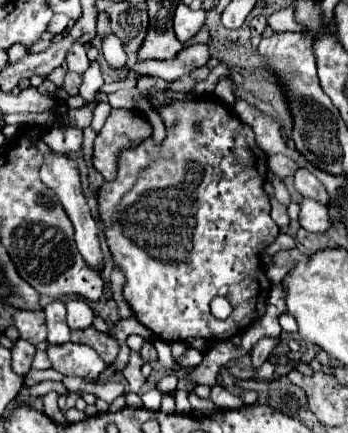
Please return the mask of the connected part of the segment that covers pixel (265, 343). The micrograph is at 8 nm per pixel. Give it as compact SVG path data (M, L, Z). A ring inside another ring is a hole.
M262 338L256 346L254 346L254 350L250 352L250 358L252 358L252 366L254 368L260 368L262 364L264 364L264 360L270 356L270 352L272 352L272 348L278 344L278 338Z

